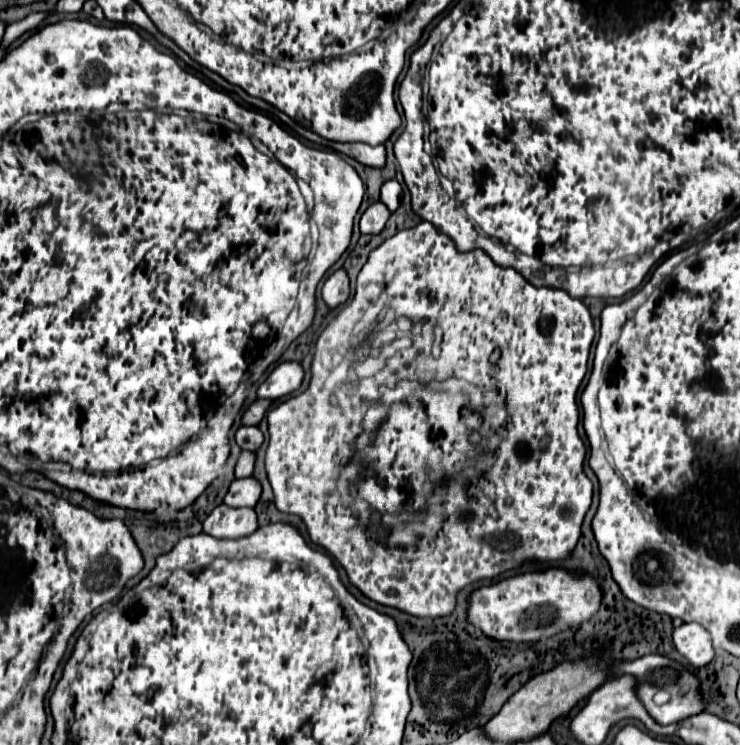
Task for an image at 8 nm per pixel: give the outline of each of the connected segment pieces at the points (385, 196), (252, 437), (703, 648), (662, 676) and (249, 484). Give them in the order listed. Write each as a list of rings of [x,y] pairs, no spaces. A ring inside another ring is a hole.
[[[387,180],[383,186],[381,186],[381,202],[391,210],[395,212],[397,206],[399,206],[399,200],[401,200],[401,184],[397,180]]]
[[[241,426],[235,432],[235,440],[237,440],[241,450],[255,452],[261,446],[261,442],[263,442],[263,434],[261,434],[261,430],[257,426]]]
[[[693,622],[693,624],[681,624],[673,630],[673,644],[677,652],[689,660],[693,668],[707,666],[713,660],[713,646],[709,632]]]
[[[649,654],[649,656],[641,656],[633,662],[621,662],[619,674],[629,674],[635,678],[635,694],[637,694],[639,702],[645,706],[645,710],[651,714],[651,718],[663,726],[677,724],[677,722],[681,722],[693,714],[699,714],[703,710],[701,698],[697,698],[697,678],[693,678],[693,674],[689,670],[685,670],[679,662],[673,662],[659,654]],[[659,690],[665,690],[671,694],[671,700],[663,706],[657,706],[653,702],[653,696]]]
[[[241,478],[233,480],[229,486],[229,492],[225,494],[225,504],[229,508],[253,508],[261,496],[261,486],[257,490],[257,480],[253,478]]]

